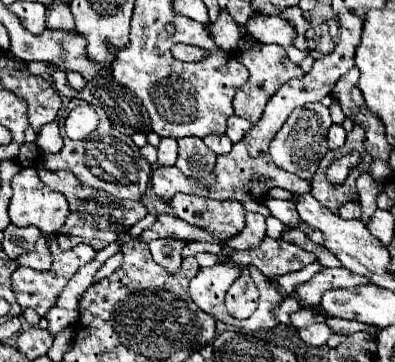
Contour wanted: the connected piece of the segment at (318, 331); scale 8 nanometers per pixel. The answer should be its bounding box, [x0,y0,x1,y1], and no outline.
[297,324,333,346]

